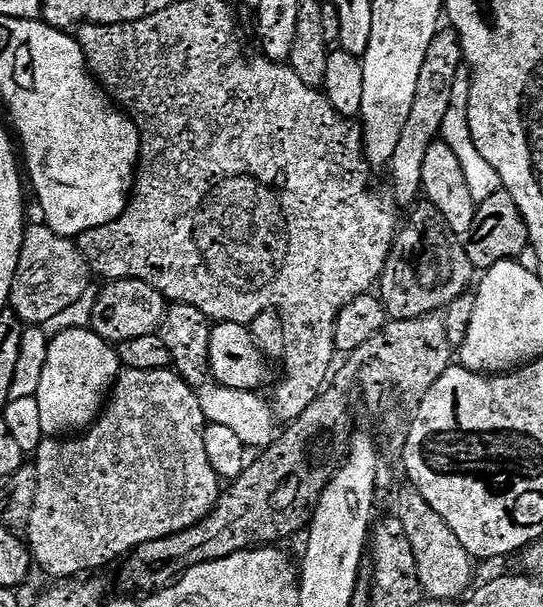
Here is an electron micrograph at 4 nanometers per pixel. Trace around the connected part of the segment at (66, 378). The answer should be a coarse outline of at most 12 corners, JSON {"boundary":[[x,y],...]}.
{"boundary":[[91,327],[49,339],[35,396],[48,438],[92,427],[122,371]]}

